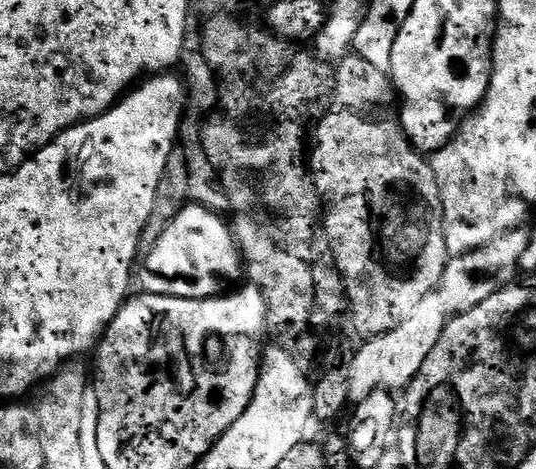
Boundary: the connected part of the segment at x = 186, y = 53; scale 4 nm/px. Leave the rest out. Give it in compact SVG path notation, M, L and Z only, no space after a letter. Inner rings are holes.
M202 33L195 36L195 42L183 42L180 65L183 72L185 85L185 107L182 121L179 123L179 150L186 164L186 172L189 174L187 193L188 201L194 205L204 207L207 211L220 216L228 215L231 211L229 196L226 196L224 186L220 184L219 174L208 159L202 144L202 125L205 119L218 107L219 86L211 65L205 59L202 51ZM187 46L195 46L195 50L187 50ZM209 113L209 114L208 114Z

